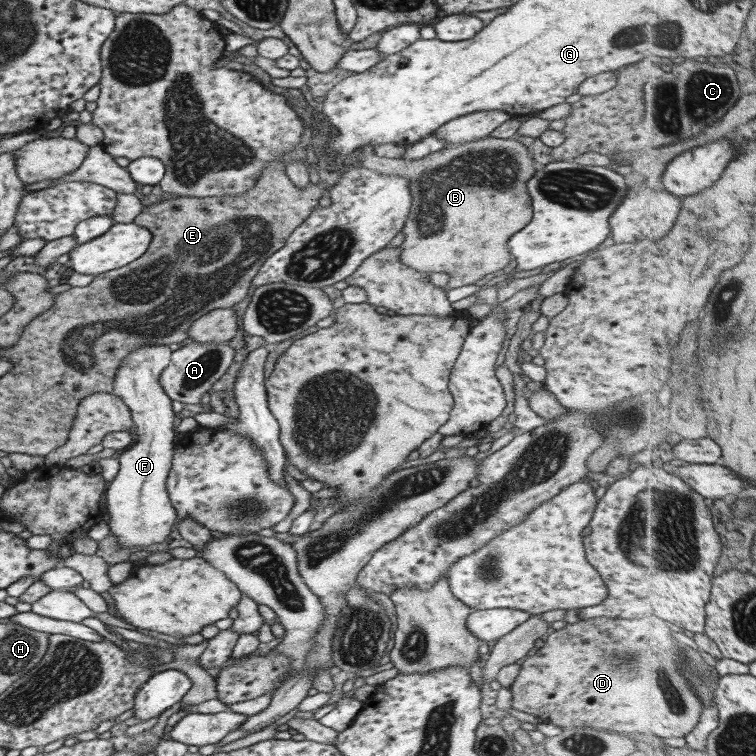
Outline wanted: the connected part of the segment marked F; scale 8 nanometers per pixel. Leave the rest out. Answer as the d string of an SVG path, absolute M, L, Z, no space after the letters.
M137 346L137 350L127 352L127 356L121 360L121 364L115 370L112 393L121 398L121 401L129 407L132 424L135 427L137 440L131 448L119 454L116 460L119 462L119 471L111 482L108 482L104 494L106 522L109 528L109 536L117 540L121 548L143 548L151 544L159 544L167 538L169 532L175 528L176 511L169 501L166 488L167 474L171 467L174 445L180 436L173 429L173 422L178 421L179 416L171 408L171 399L161 390L159 376L161 370L169 364L170 350L167 346Z

